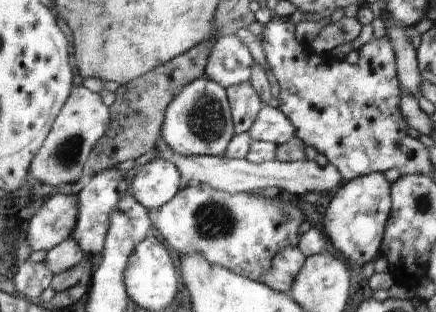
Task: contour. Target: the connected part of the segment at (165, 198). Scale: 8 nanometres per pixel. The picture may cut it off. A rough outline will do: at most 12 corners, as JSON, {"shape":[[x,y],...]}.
{"shape":[[174,161],[139,168],[131,192],[158,211],[182,193]]}

